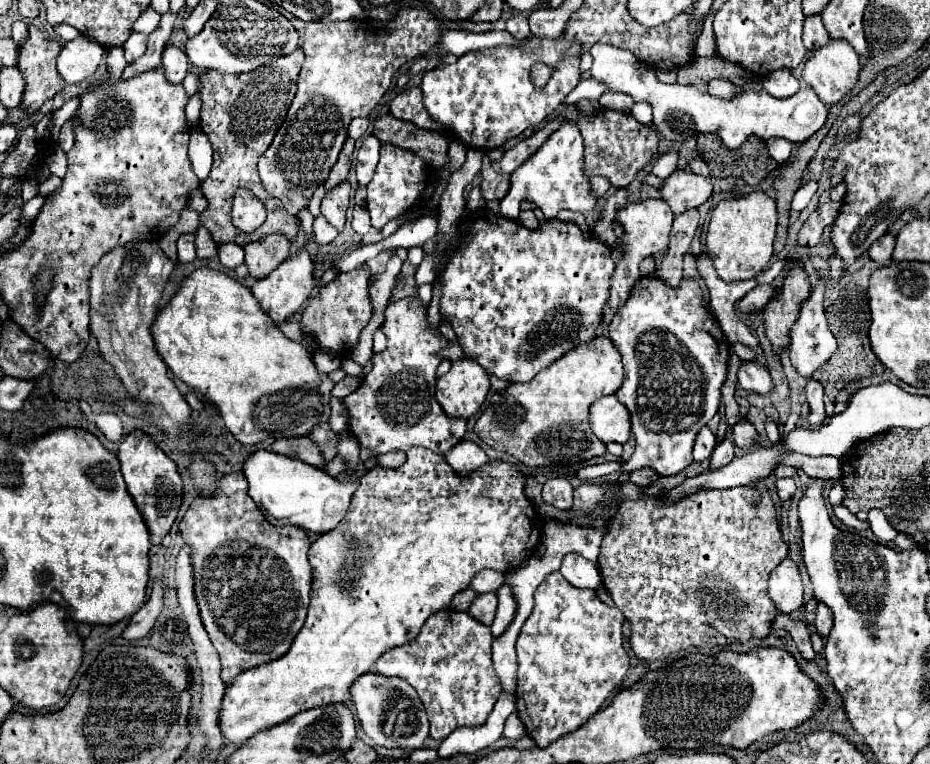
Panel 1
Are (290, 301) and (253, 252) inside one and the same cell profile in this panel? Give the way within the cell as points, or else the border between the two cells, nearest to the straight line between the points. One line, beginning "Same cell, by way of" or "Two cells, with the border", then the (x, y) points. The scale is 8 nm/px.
Two cells, with the border (257, 280), (262, 280), (269, 276), (271, 272), (277, 269), (277, 266), (280, 266), (291, 256)

